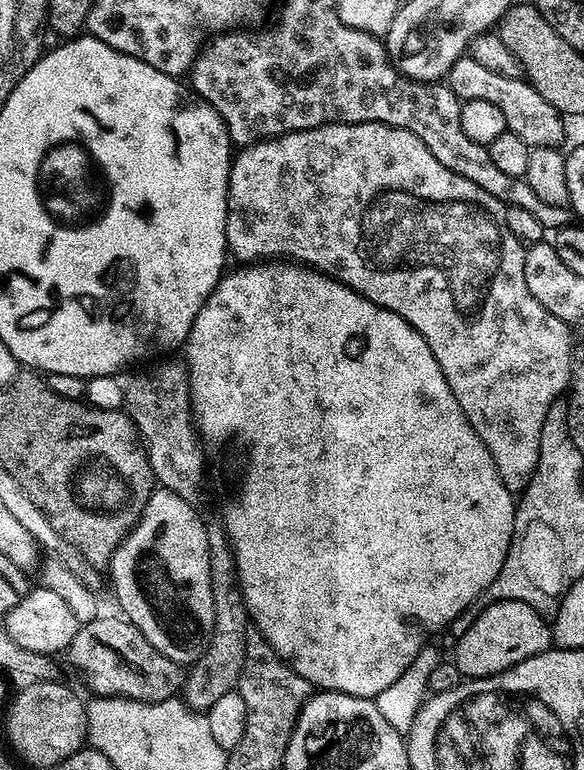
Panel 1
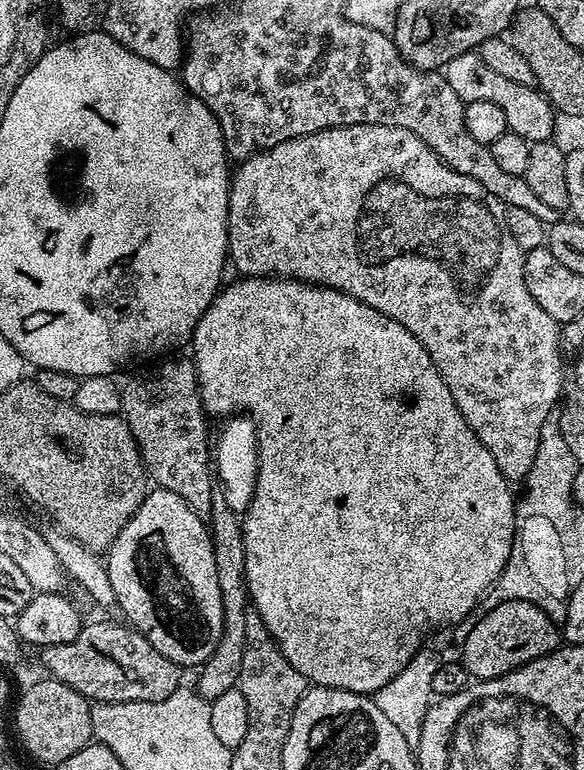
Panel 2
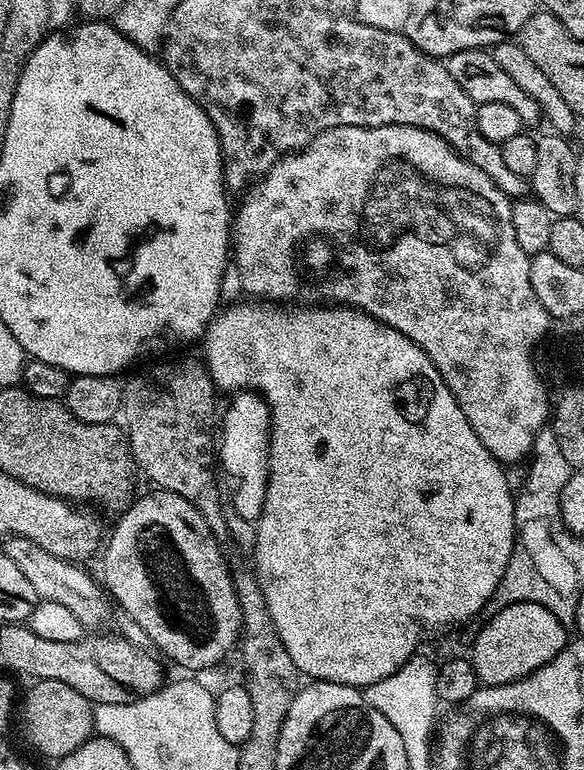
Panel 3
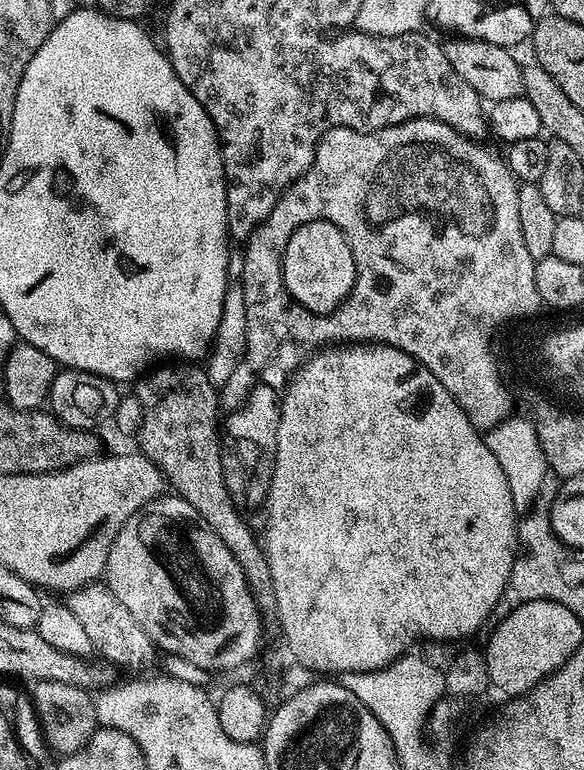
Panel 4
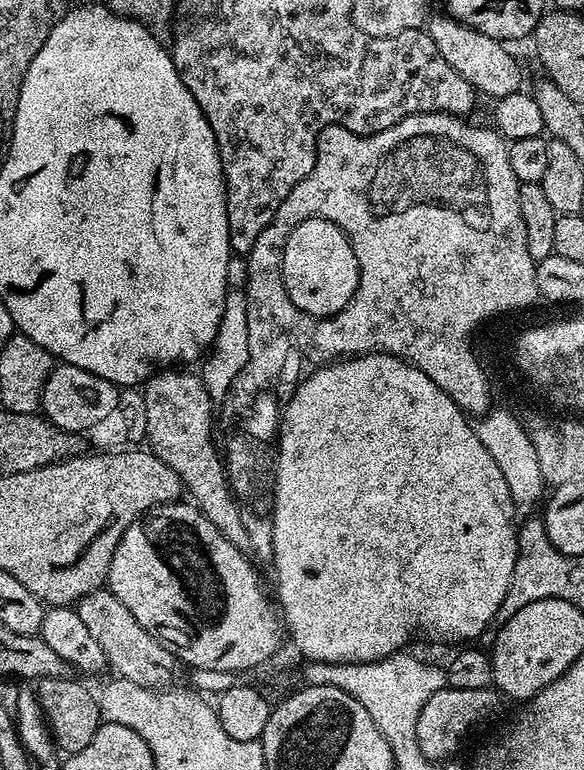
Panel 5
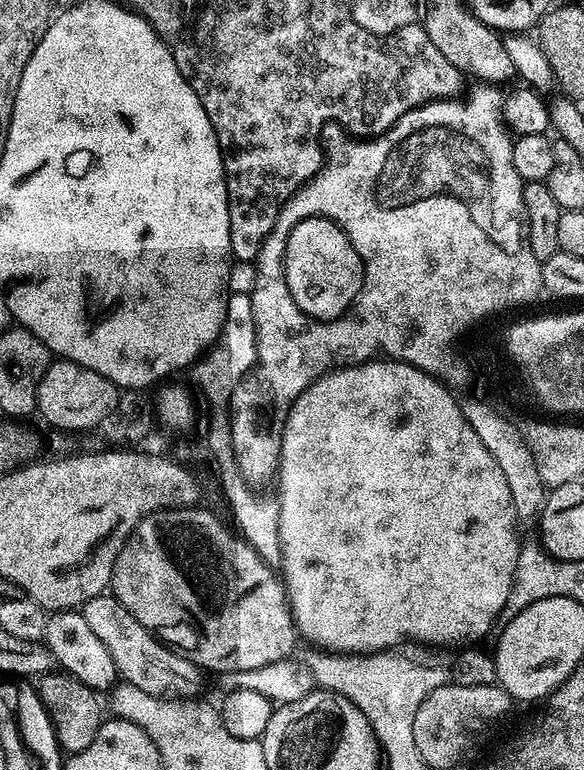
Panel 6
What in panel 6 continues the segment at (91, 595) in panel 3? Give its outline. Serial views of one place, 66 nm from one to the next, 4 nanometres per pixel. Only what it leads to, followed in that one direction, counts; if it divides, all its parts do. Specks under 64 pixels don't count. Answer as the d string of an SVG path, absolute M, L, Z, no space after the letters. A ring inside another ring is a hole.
M105 594L90 598L82 611L90 630L94 630L102 646L110 650L110 658L114 658L116 671L123 683L133 684L145 694L166 700L185 702L199 697L199 692L204 688L205 673L197 664L147 632L142 622L138 622L138 618L134 618L134 614L130 614L130 610L126 610L126 606L122 606L122 602L118 602L115 596Z

